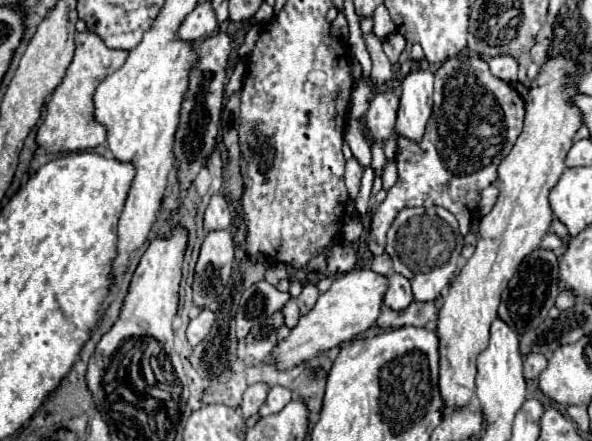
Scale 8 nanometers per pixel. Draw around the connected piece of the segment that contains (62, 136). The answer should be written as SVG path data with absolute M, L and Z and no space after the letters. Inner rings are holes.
M83 32L75 36L75 56L67 68L67 74L59 88L53 92L47 104L47 118L37 132L37 144L47 152L79 152L89 150L107 140L107 128L95 120L93 92L105 76L115 72L127 58L127 50L115 50L105 46L105 42L95 36L95 32Z

